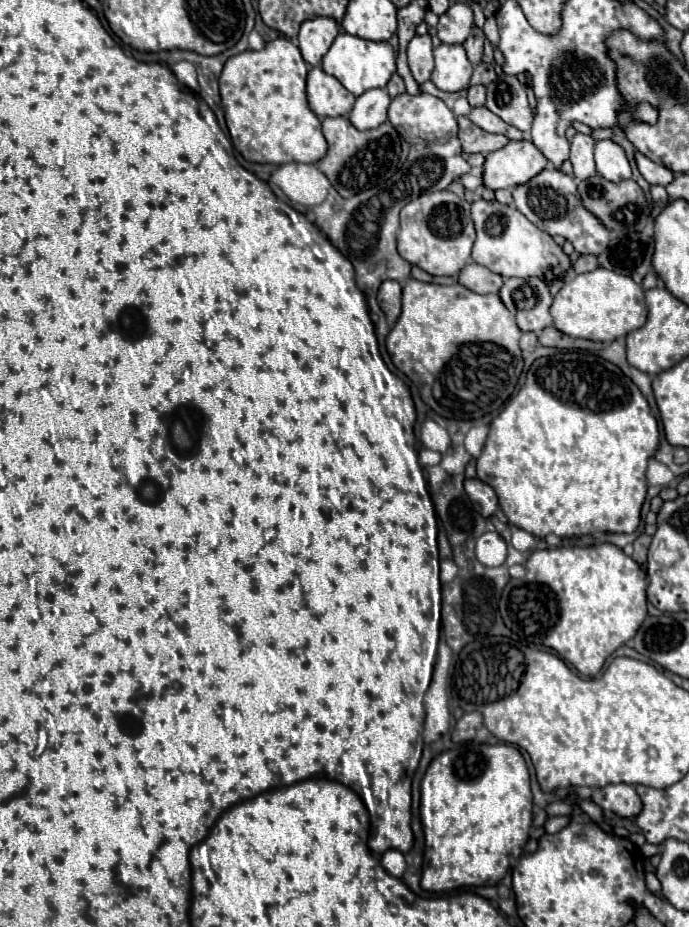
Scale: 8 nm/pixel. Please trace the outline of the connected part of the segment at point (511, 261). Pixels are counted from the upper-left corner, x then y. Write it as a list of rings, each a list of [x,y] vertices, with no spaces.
[[[481,198],[471,204],[471,218],[477,230],[477,240],[473,244],[471,258],[477,264],[487,266],[495,274],[501,274],[503,278],[535,276],[549,284],[555,278],[563,276],[567,268],[571,268],[569,256],[561,250],[561,246],[557,246],[549,234],[531,224],[517,208],[511,208],[497,200],[487,202]]]

